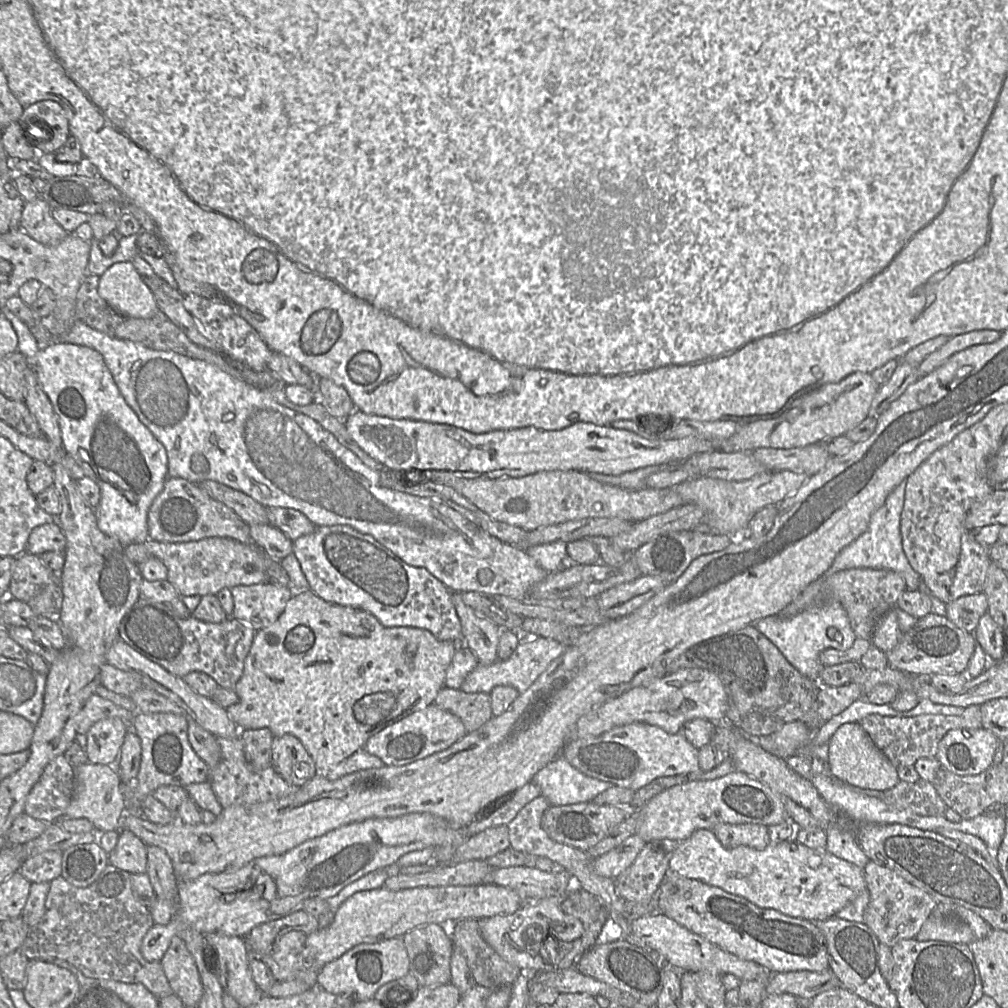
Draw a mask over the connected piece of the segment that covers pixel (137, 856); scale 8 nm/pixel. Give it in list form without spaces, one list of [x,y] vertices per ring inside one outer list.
[[[126,829],[118,832],[116,847],[108,854],[108,863],[129,872],[143,874],[147,870],[147,846]]]

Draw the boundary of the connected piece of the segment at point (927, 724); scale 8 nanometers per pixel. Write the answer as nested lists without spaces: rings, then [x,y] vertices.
[[[979,705],[968,706],[960,716],[923,714],[913,717],[890,717],[870,714],[859,724],[868,733],[876,747],[898,769],[913,766],[921,758],[937,758],[938,746],[947,732],[953,729],[981,728]]]

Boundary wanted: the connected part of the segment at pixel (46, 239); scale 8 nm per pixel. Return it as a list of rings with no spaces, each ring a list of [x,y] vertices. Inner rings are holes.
[[[41,197],[25,202],[20,228],[42,244],[57,245],[68,232],[52,217],[51,211],[51,206]]]

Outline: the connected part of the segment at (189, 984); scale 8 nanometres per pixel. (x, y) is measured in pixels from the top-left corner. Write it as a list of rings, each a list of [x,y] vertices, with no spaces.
[[[178,936],[172,938],[160,964],[173,990],[185,1006],[196,1007],[203,995],[203,986],[193,956]]]

